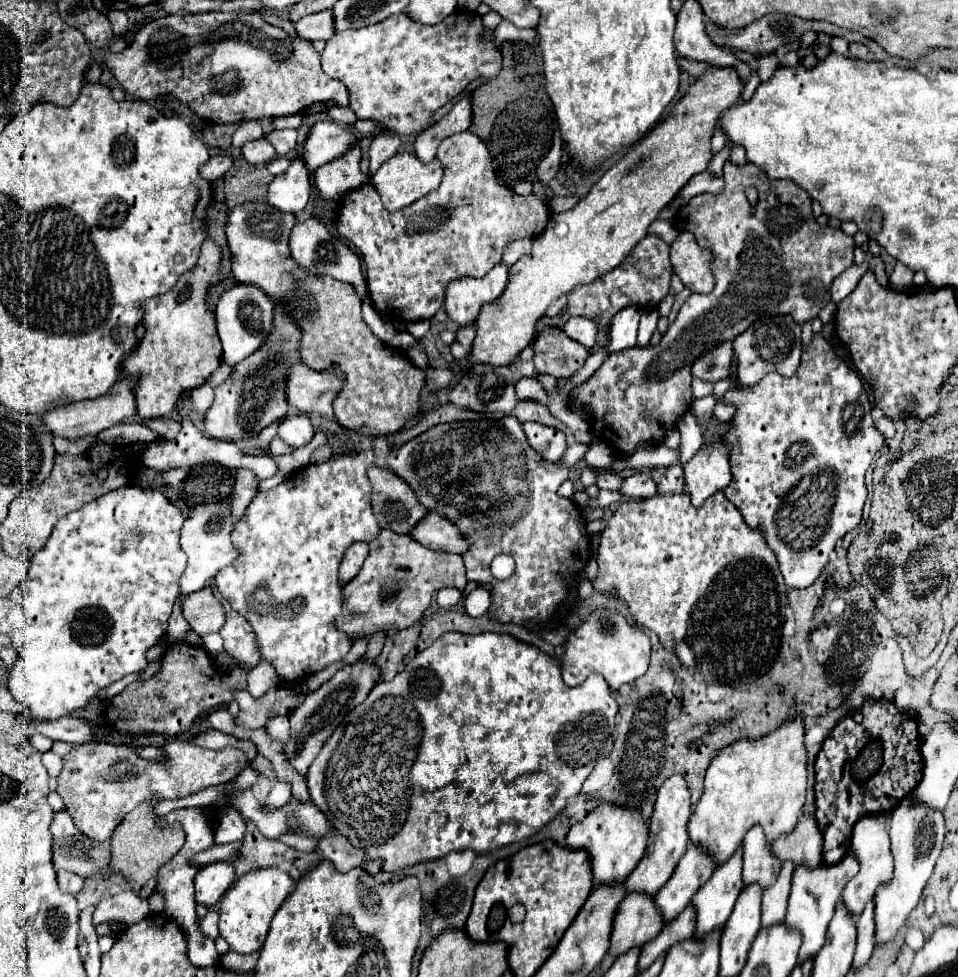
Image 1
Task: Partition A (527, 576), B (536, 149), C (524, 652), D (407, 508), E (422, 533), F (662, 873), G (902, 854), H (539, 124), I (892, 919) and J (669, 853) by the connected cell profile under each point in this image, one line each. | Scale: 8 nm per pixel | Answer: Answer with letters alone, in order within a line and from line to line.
A
B H
C
D
E
F J
G I

